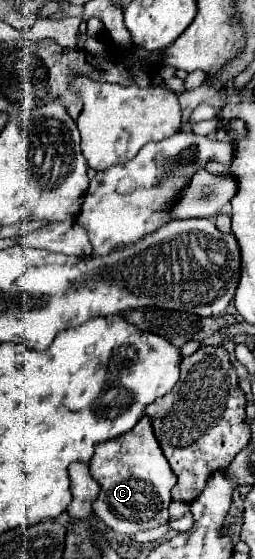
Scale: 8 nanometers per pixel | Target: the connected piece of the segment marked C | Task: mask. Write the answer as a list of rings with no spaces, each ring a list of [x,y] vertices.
[[[143,417],[135,429],[123,437],[99,443],[95,455],[89,461],[91,477],[101,485],[99,499],[95,501],[95,515],[117,533],[135,535],[145,529],[155,529],[169,521],[167,507],[171,503],[171,489],[175,485],[175,473],[167,465],[159,441],[151,427],[151,417]]]

